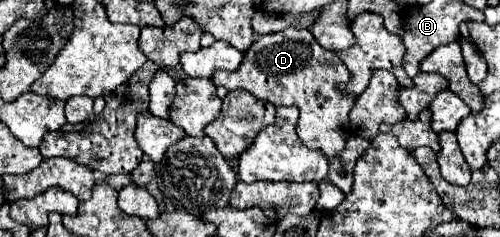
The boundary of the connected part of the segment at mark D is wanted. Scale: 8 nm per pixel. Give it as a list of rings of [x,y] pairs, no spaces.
[[[289,27],[287,31],[259,37],[253,43],[253,47],[245,53],[243,63],[239,65],[237,71],[233,71],[233,73],[231,71],[215,71],[215,75],[211,77],[211,81],[217,87],[223,85],[227,91],[245,89],[251,95],[255,95],[257,99],[269,101],[273,105],[297,105],[301,109],[299,127],[297,127],[301,141],[311,149],[321,149],[329,159],[339,155],[339,151],[343,151],[343,147],[345,147],[345,141],[351,137],[349,111],[353,109],[355,99],[351,99],[339,91],[339,83],[347,83],[347,79],[349,79],[349,71],[343,67],[339,57],[333,51],[327,51],[325,47],[321,47],[315,41],[311,31],[297,29],[297,27]]]

